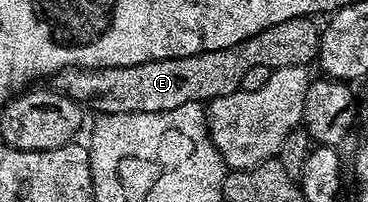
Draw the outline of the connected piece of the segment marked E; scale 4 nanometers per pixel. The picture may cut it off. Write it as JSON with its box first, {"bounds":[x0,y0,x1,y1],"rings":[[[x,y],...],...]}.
{"bounds":[51,17,321,115],"rings":[[[295,17],[287,21],[279,21],[279,25],[271,25],[271,29],[263,29],[255,33],[255,37],[247,37],[247,41],[239,41],[239,45],[231,45],[227,49],[200,51],[187,57],[171,57],[159,61],[147,61],[143,65],[130,67],[68,67],[52,76],[51,87],[54,91],[62,91],[76,103],[91,106],[101,115],[118,115],[119,113],[163,113],[167,109],[179,109],[179,105],[188,103],[208,104],[211,99],[227,97],[241,90],[244,75],[255,65],[267,65],[270,71],[278,71],[284,67],[309,67],[316,60],[321,48],[321,27],[312,18]]]}

